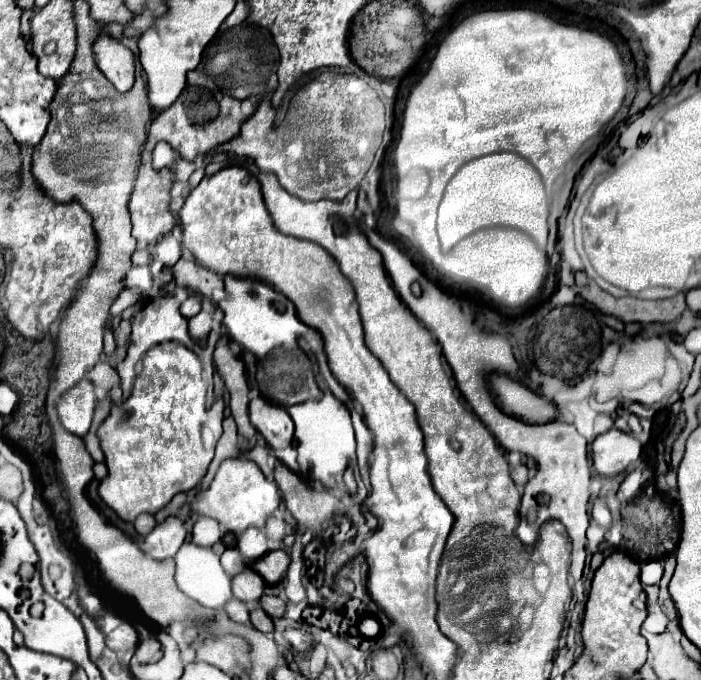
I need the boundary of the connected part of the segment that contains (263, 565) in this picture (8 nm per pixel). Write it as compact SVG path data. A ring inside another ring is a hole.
M283 550L267 552L253 564L249 564L251 570L255 570L269 586L279 584L285 578L286 570L289 566L289 556Z

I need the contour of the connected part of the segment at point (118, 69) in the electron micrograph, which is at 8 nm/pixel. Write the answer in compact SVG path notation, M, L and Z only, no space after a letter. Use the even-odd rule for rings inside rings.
M99 36L95 42L95 62L99 70L107 76L107 80L119 90L131 90L135 82L135 58L129 48L125 48L119 40L109 36Z

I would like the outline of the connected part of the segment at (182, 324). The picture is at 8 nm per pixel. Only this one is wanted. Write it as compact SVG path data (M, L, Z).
M157 296L155 300L151 300L149 304L141 306L135 312L131 342L129 342L129 348L127 348L127 356L123 358L123 364L127 364L127 370L131 366L135 366L149 348L153 348L153 346L157 346L165 340L175 340L175 342L179 342L187 348L191 348L195 344L193 338L189 336L189 320L179 314L179 302L177 302L175 296Z

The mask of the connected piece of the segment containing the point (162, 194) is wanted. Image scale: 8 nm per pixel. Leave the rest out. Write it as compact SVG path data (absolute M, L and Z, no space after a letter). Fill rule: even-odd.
M143 150L143 162L138 171L135 190L129 200L129 214L133 222L133 236L141 244L151 244L161 240L161 236L169 234L175 226L175 218L171 216L169 210L169 190L173 184L173 174L171 172L155 172L151 166L151 152ZM145 168L145 170L143 170Z

